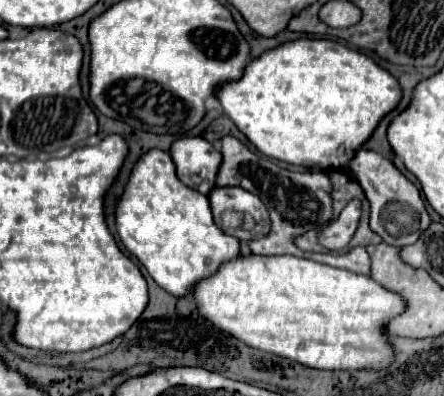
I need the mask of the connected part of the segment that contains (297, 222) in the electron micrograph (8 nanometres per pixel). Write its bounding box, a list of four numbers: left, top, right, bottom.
[217,137,371,275]

